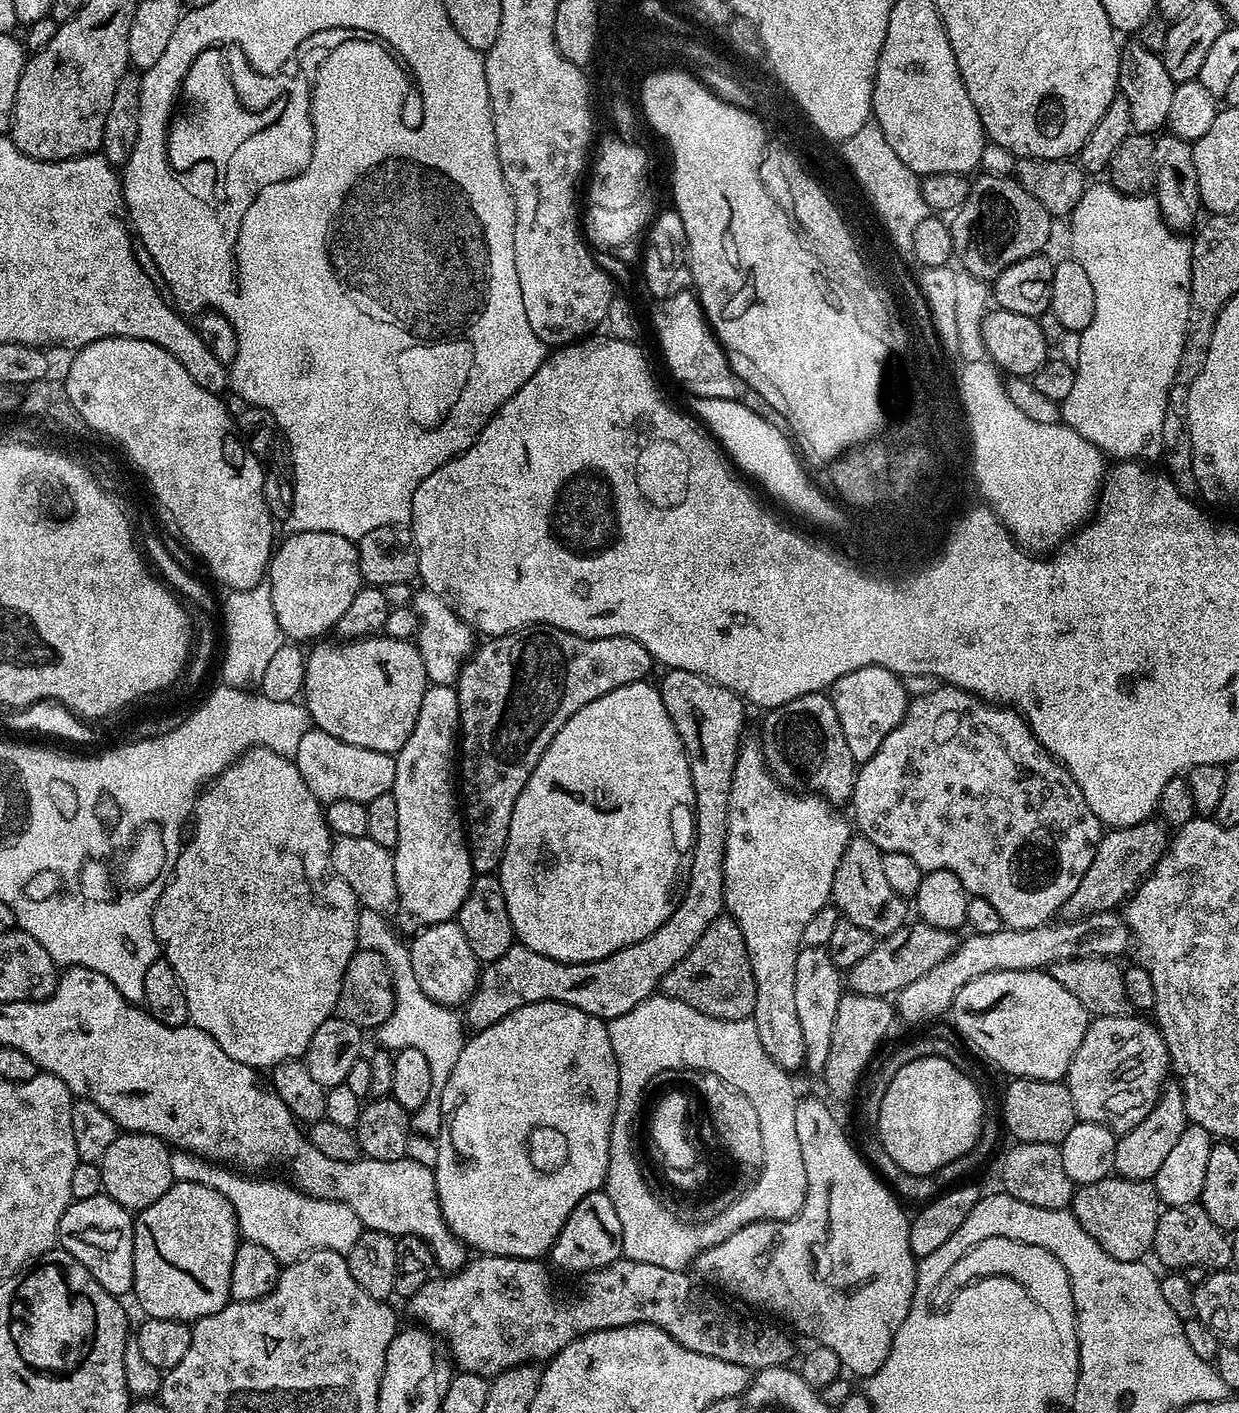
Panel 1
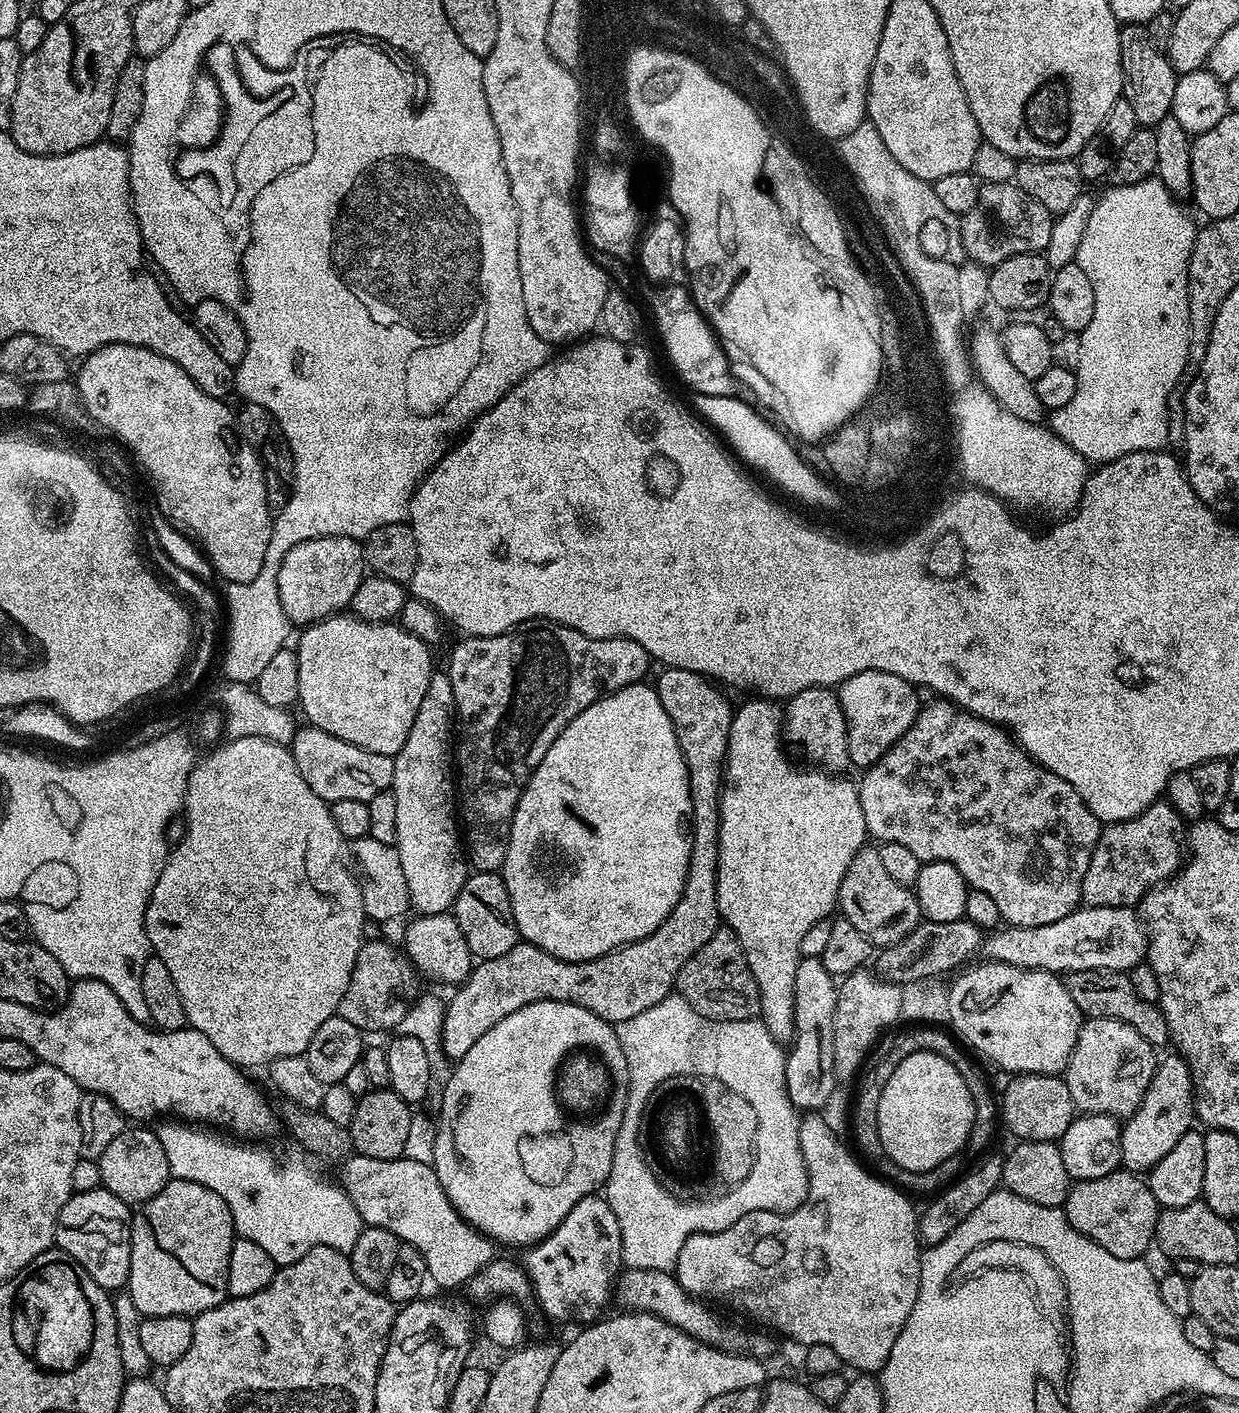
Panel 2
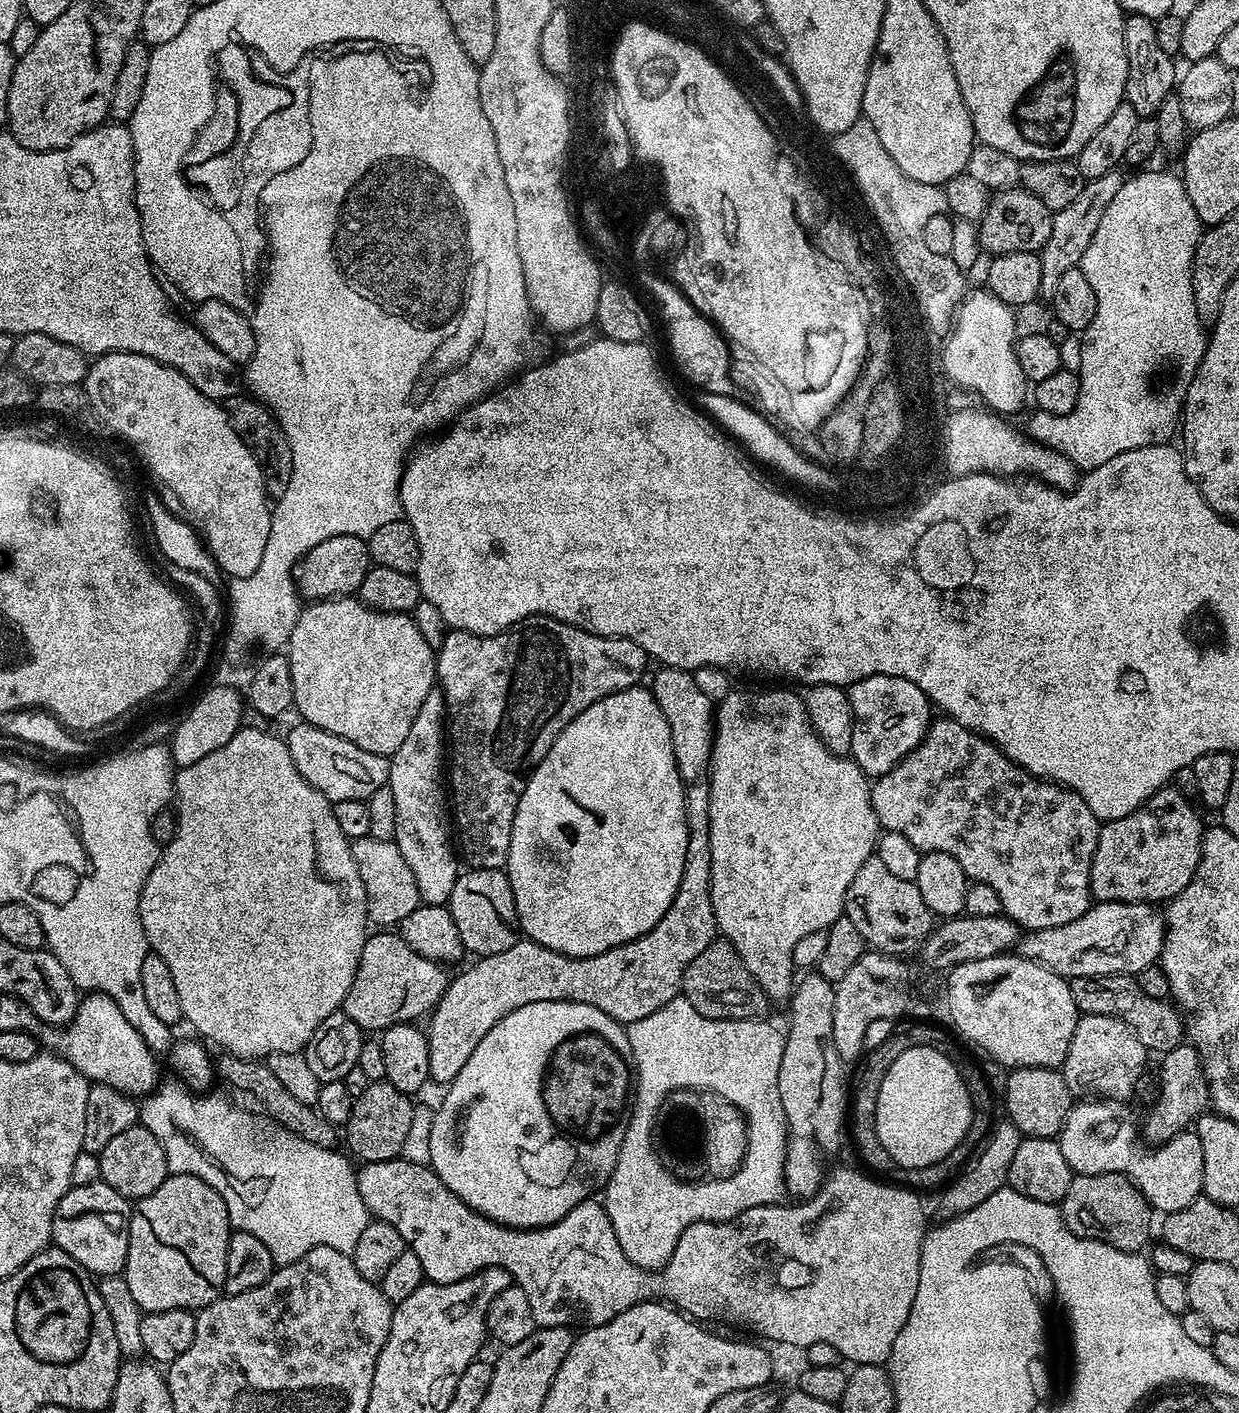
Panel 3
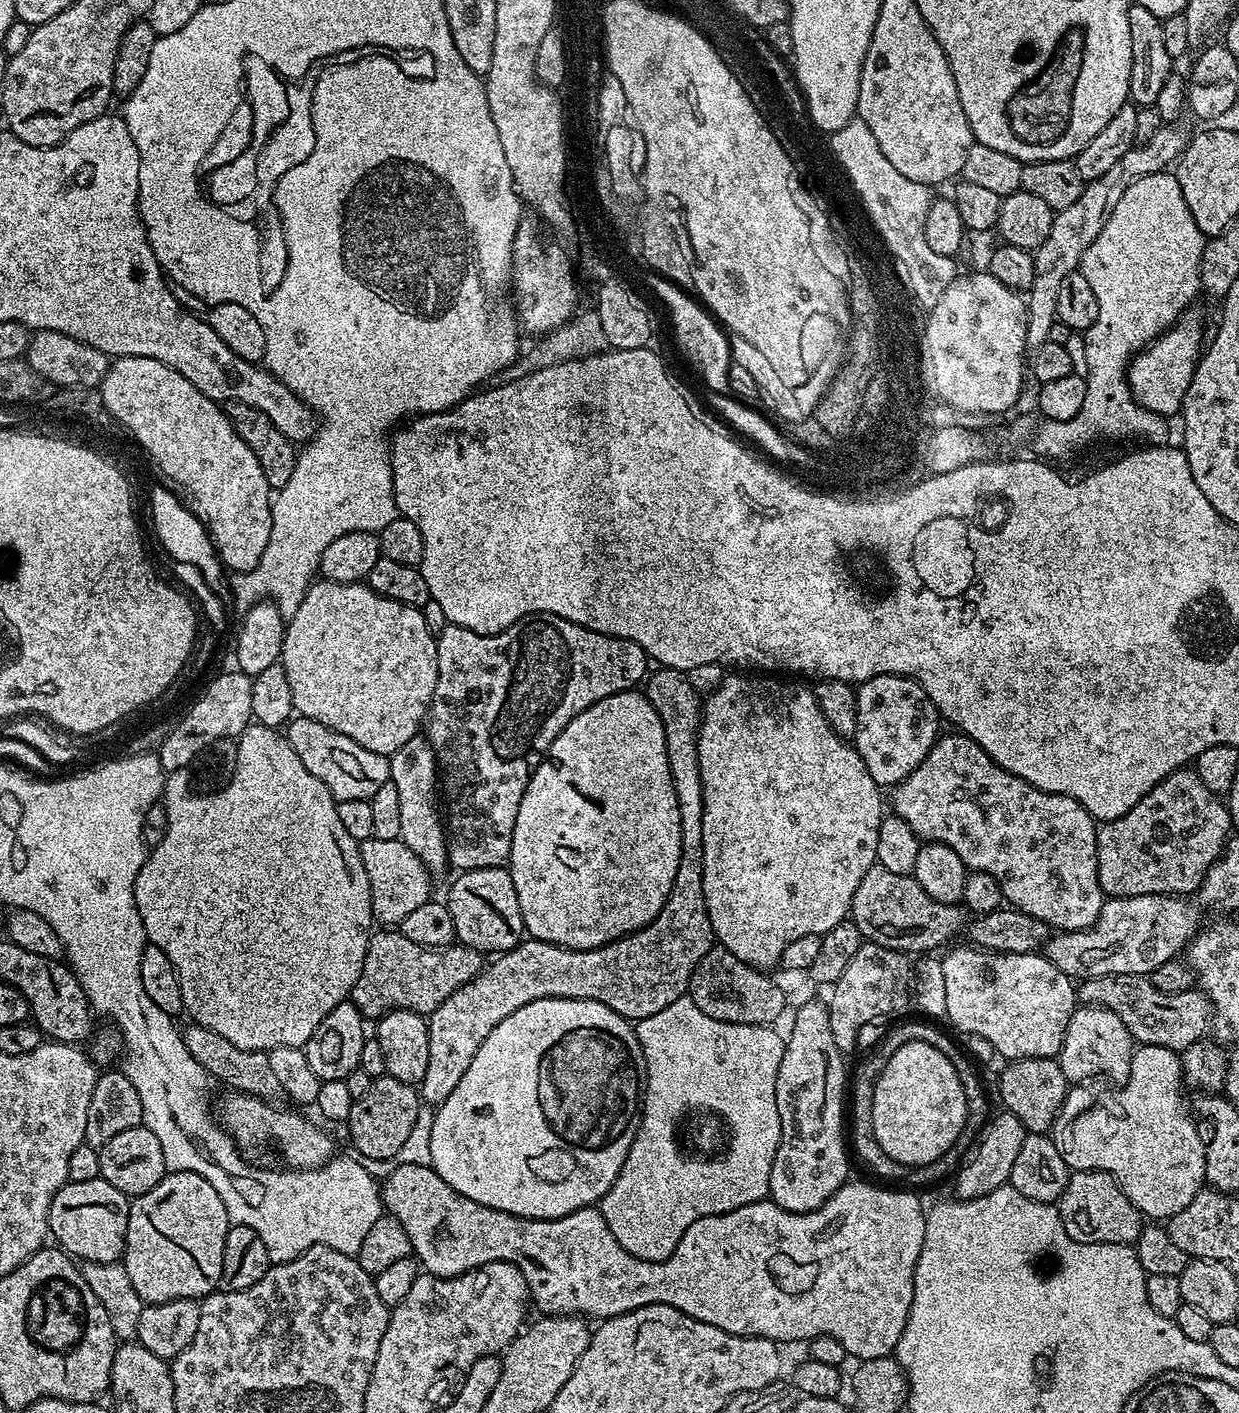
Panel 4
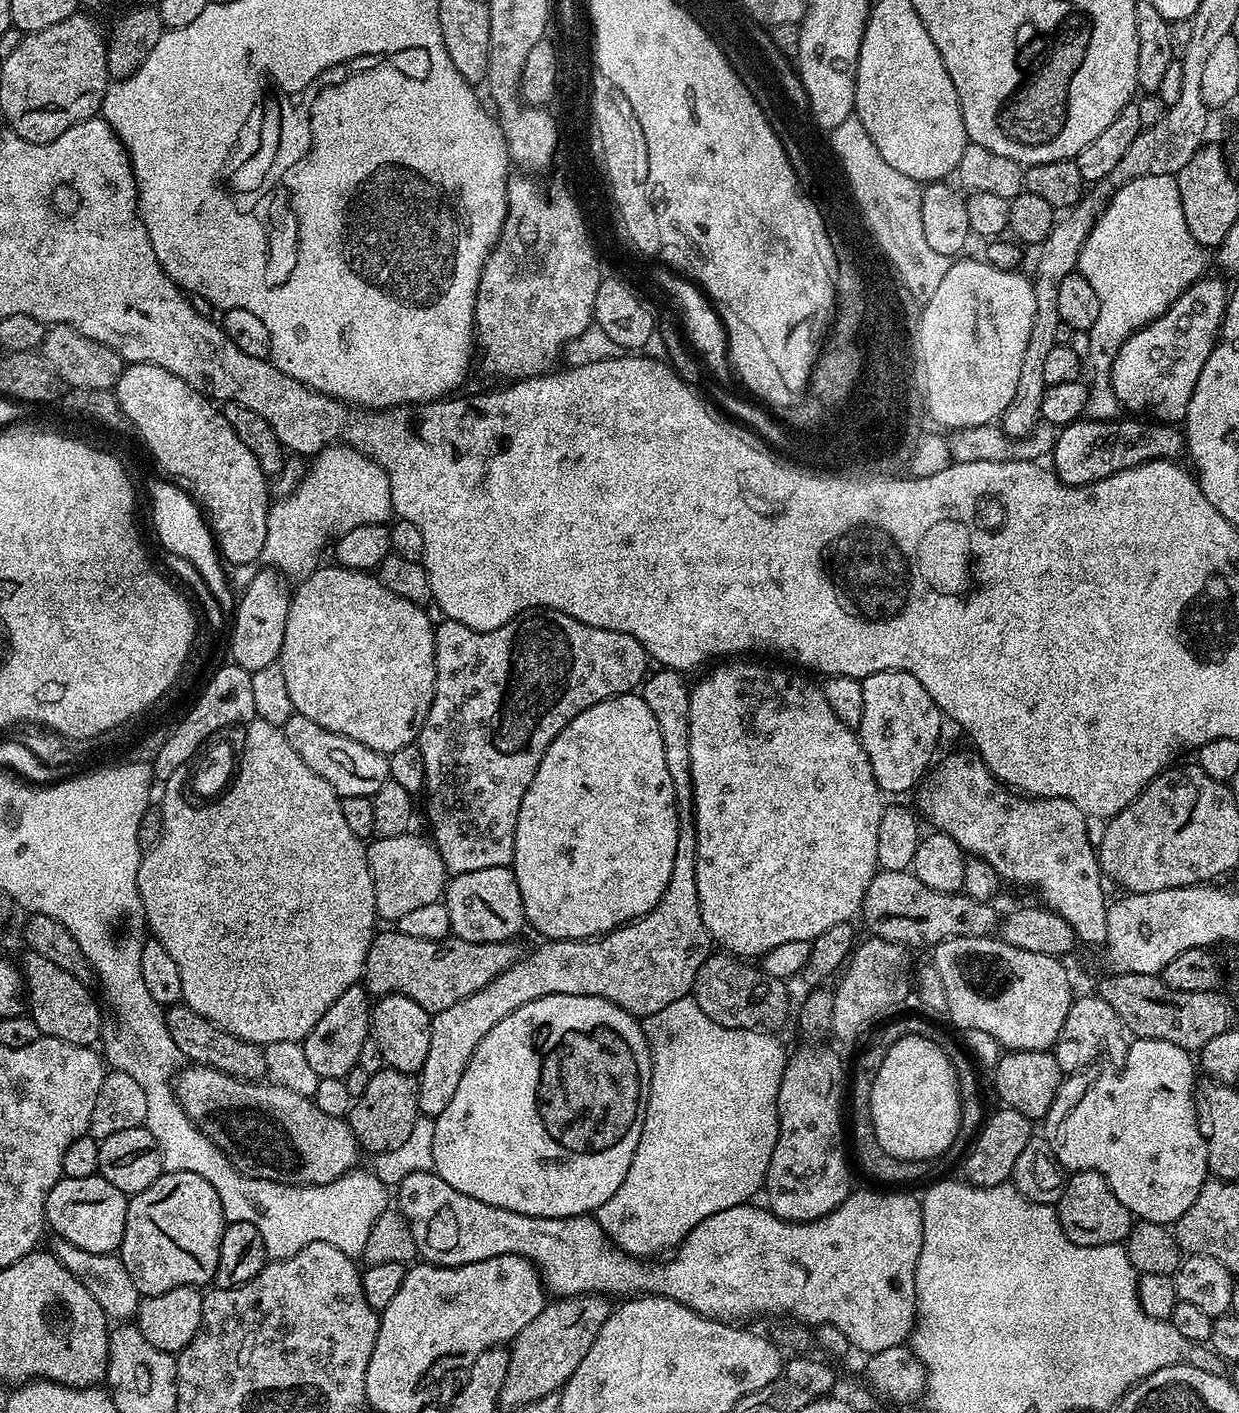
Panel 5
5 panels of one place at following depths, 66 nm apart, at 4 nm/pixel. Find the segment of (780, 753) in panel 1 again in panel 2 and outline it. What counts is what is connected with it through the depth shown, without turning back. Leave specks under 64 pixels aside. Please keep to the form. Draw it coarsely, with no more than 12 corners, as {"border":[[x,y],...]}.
{"border":[[832,688],[787,701],[782,740],[833,774],[849,767],[846,714]]}

